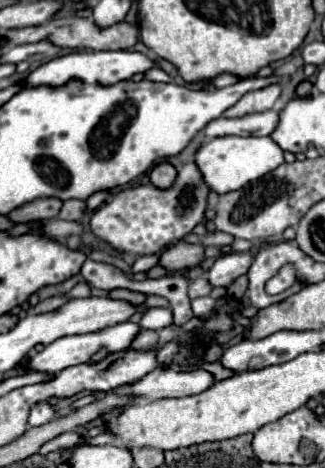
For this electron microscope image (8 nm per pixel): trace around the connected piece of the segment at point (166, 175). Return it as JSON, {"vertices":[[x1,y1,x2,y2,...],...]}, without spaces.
{"vertices":[[164,161,164,163,158,163,158,165,150,171,150,181,152,181,152,185,158,187,158,189,170,189,170,185,176,181,176,175,178,175,176,167]]}

